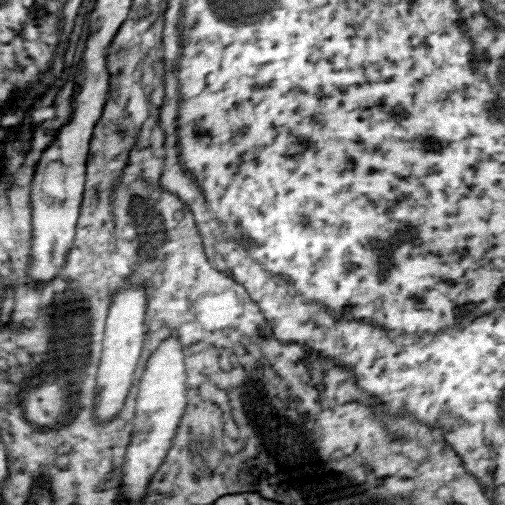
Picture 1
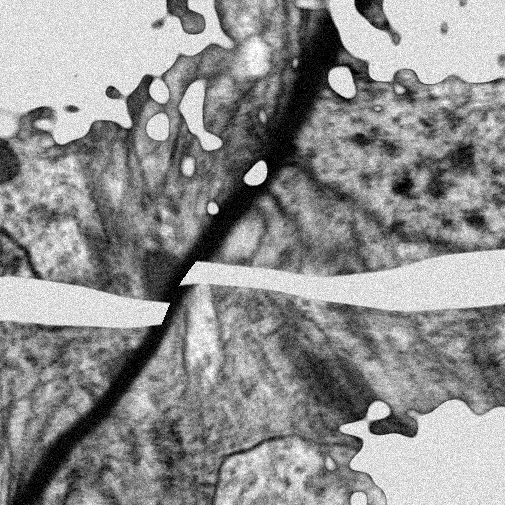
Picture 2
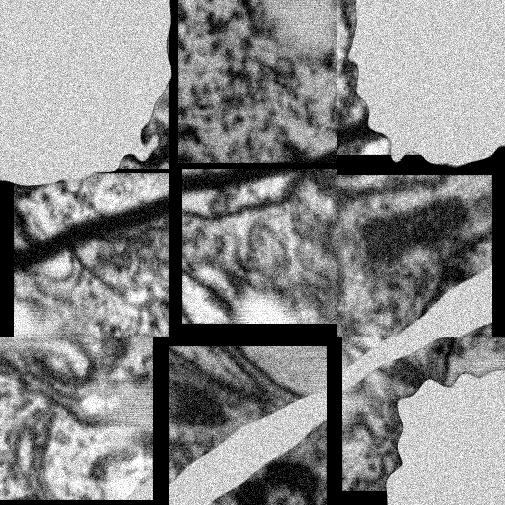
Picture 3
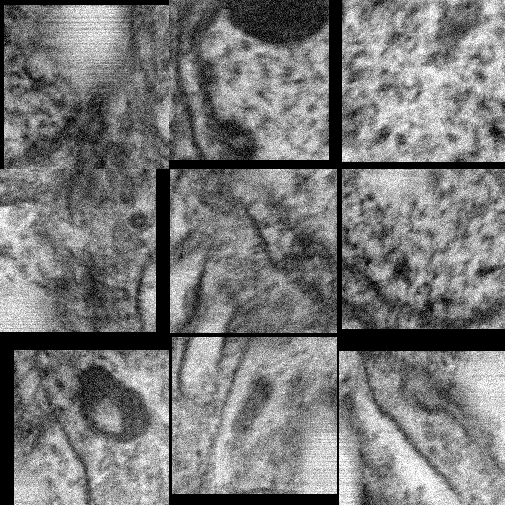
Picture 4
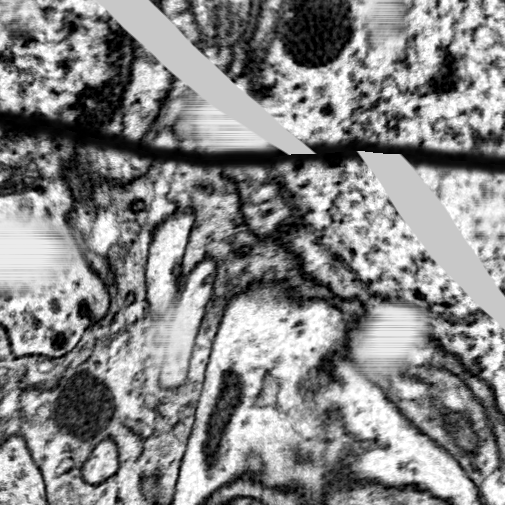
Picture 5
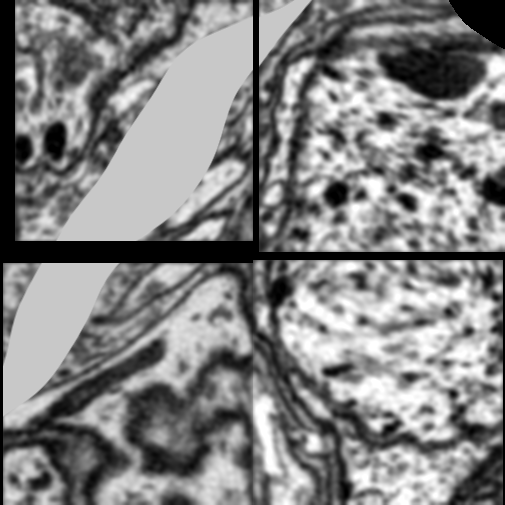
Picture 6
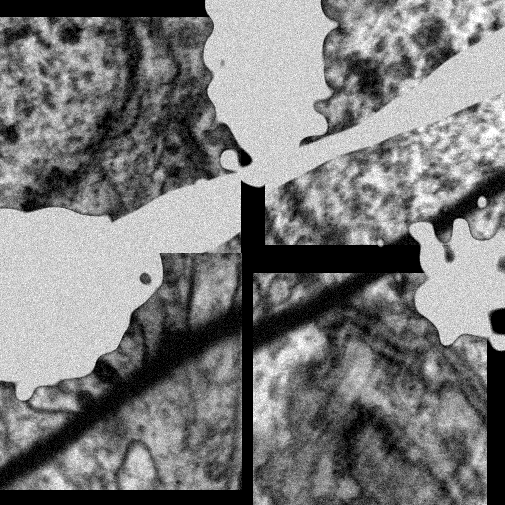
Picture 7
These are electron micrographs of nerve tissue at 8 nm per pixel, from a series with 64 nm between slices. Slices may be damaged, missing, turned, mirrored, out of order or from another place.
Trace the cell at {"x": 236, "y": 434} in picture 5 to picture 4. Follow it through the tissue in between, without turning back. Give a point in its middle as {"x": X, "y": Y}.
{"x": 280, "y": 379}

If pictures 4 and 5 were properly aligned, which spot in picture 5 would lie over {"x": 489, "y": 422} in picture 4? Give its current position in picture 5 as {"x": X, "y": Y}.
{"x": 490, "y": 394}

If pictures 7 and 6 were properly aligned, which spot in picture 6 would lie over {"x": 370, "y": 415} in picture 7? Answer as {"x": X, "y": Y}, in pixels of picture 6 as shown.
{"x": 247, "y": 420}

